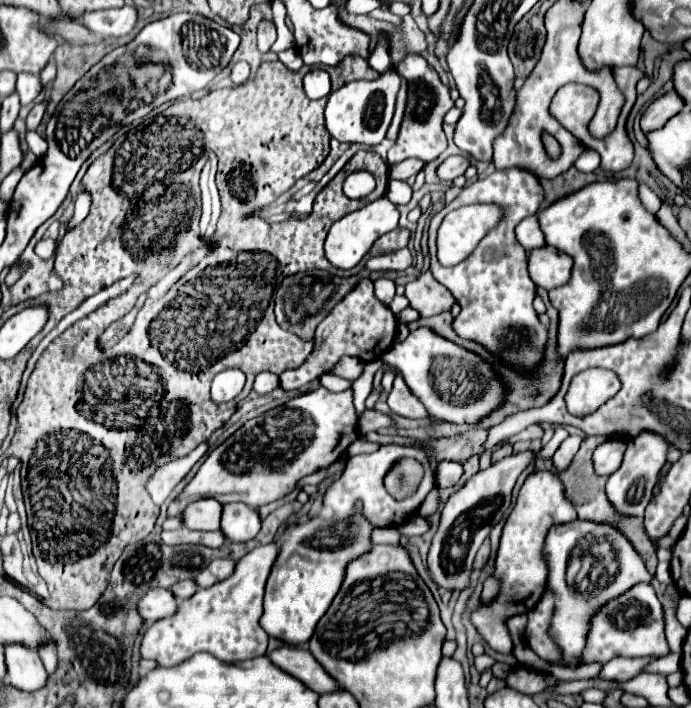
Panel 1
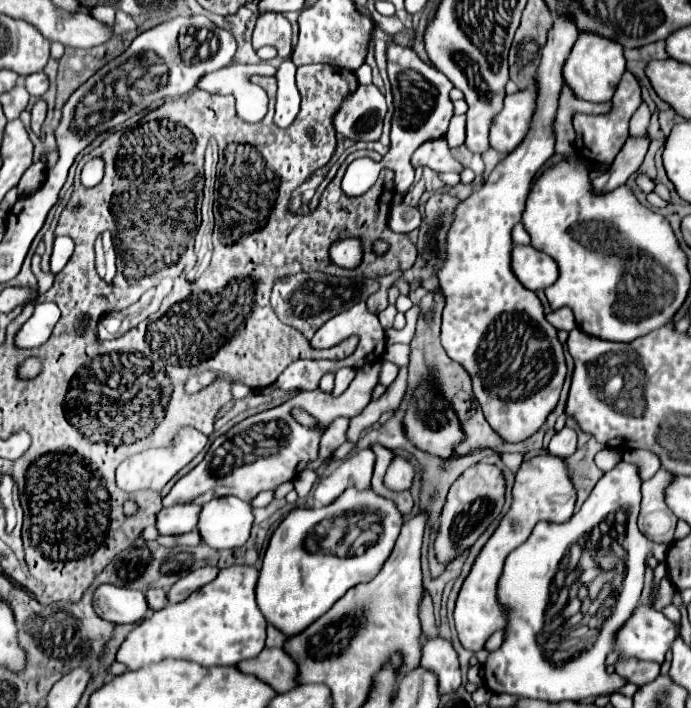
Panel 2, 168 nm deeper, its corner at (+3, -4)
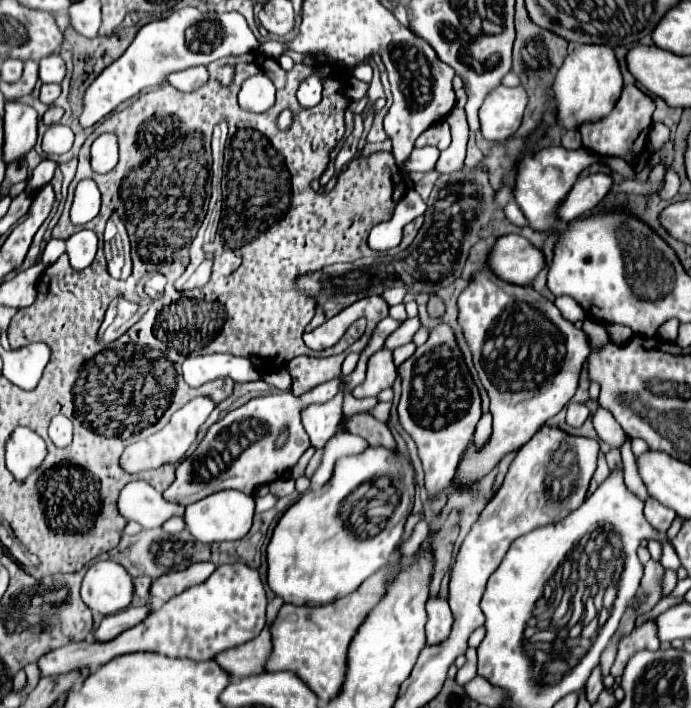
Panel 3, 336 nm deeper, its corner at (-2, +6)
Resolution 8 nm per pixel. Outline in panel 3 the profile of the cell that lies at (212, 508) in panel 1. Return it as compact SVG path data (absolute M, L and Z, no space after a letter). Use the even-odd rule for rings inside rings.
M136 480L124 486L120 492L120 514L128 520L140 522L144 528L160 528L172 516L182 516L186 506L166 502L148 482Z

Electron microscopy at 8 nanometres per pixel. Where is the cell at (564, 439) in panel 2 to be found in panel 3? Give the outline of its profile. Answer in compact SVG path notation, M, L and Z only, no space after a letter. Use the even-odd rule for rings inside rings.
M572 402L568 404L568 414L566 414L568 426L580 428L586 422L588 416L590 416L590 412L588 412L588 408L584 404L572 404Z

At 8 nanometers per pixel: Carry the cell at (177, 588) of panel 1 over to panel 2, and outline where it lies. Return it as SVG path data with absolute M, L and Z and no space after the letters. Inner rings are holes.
M163 588L147 590L147 592L145 592L145 600L147 600L147 606L149 606L151 612L161 610L161 608L167 604L167 600L165 600L165 590L163 590Z

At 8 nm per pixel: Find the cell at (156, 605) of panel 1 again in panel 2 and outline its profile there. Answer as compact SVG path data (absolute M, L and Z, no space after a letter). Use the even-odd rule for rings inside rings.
M113 584L97 586L93 592L93 608L99 618L115 624L133 624L147 616L143 592Z

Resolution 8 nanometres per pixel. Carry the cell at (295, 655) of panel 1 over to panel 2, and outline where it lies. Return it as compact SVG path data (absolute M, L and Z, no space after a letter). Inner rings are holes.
M263 648L261 654L253 660L241 660L237 664L237 670L259 678L275 692L287 692L287 688L293 688L293 684L297 684L297 666L283 648Z

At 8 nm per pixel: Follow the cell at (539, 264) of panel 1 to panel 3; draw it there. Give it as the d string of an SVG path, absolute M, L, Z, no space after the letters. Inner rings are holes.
M520 234L500 236L488 258L498 278L520 286L530 284L548 266L544 252Z

